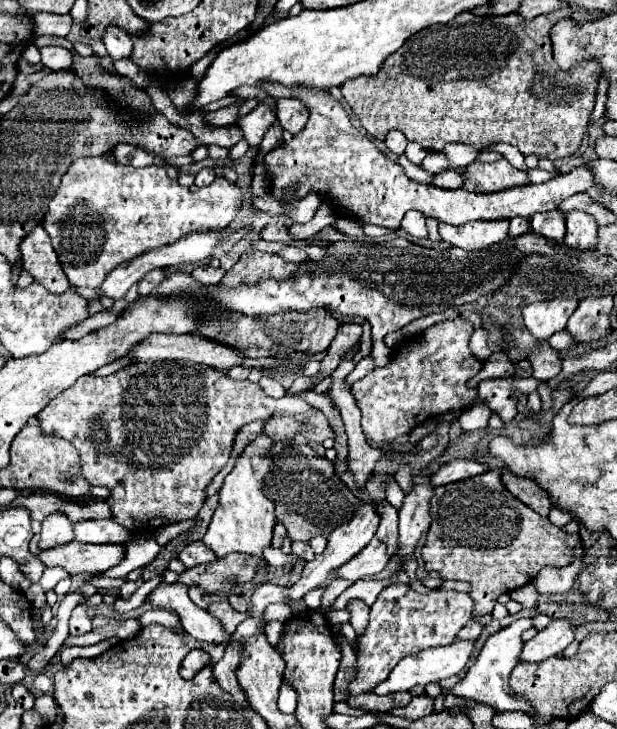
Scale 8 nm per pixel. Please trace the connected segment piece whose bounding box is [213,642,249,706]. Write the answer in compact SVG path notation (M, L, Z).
M233 642L225 650L225 656L213 666L213 674L217 676L217 682L221 684L221 688L225 692L229 692L235 700L241 700L241 704L249 706L247 696L245 696L241 684L237 684L237 676L235 676L235 668L237 668L239 656L241 656L241 646L239 646L239 642Z

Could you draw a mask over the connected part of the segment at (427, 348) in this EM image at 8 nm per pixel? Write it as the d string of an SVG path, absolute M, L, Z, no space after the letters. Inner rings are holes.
M457 316L429 326L415 342L403 344L385 368L375 368L365 378L351 386L351 392L361 408L361 426L367 442L381 446L409 434L417 424L445 412L467 410L477 404L477 390L467 388L469 376L475 376L483 364L477 362L469 348L473 326Z

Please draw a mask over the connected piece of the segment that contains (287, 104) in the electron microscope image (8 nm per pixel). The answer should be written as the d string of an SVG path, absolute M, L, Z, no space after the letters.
M281 98L277 102L277 120L283 130L297 134L305 128L309 120L309 108L297 98Z

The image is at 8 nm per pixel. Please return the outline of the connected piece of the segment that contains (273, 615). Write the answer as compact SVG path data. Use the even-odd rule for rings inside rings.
M274 603L274 604L270 604L266 608L263 614L263 618L267 621L278 620L284 622L291 615L292 615L292 610L288 604Z

